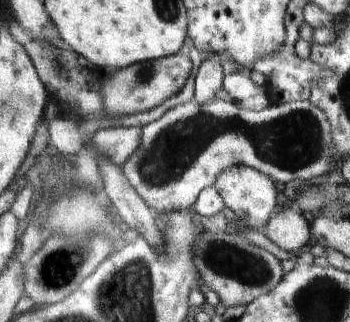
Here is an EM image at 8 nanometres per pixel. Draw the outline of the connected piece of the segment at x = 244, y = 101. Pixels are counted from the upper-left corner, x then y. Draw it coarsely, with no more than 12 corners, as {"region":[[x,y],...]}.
{"region":[[249,73],[225,75],[231,102],[261,111],[275,101],[269,87],[255,86]]}

